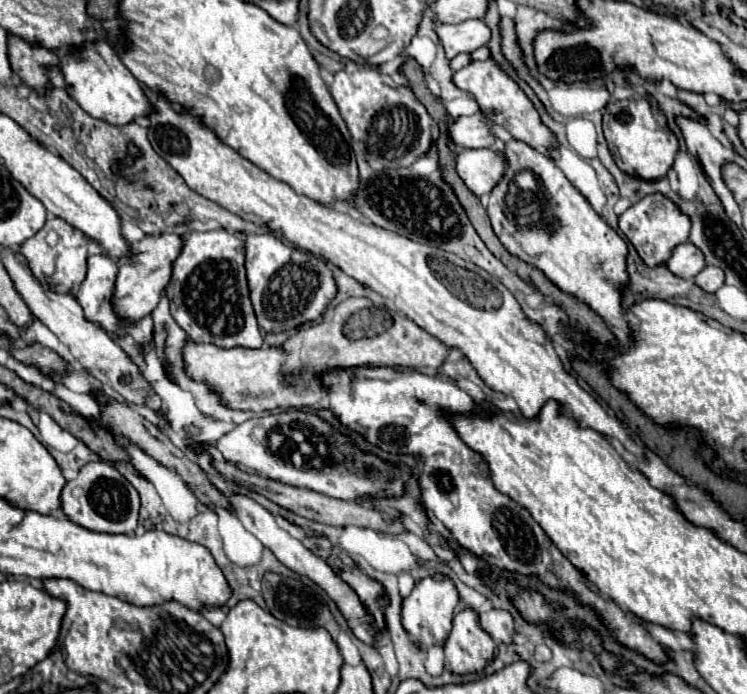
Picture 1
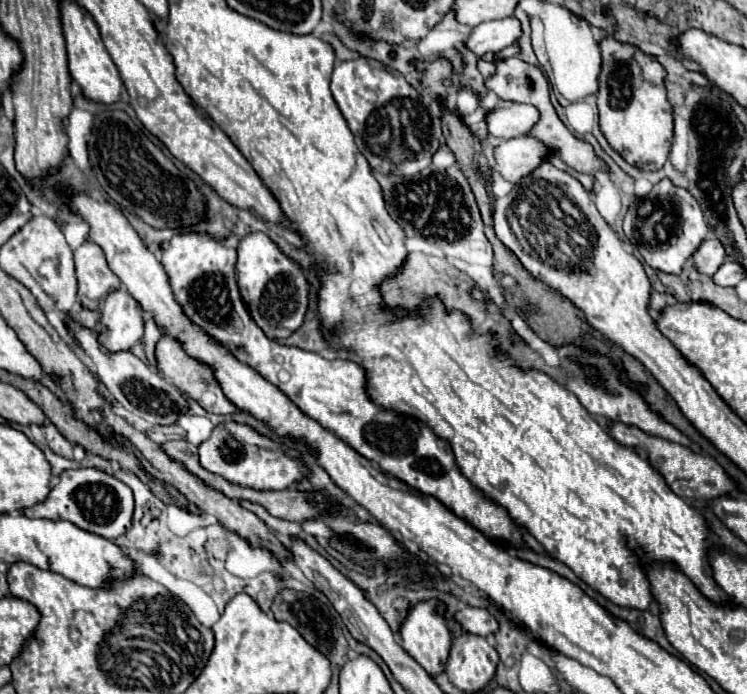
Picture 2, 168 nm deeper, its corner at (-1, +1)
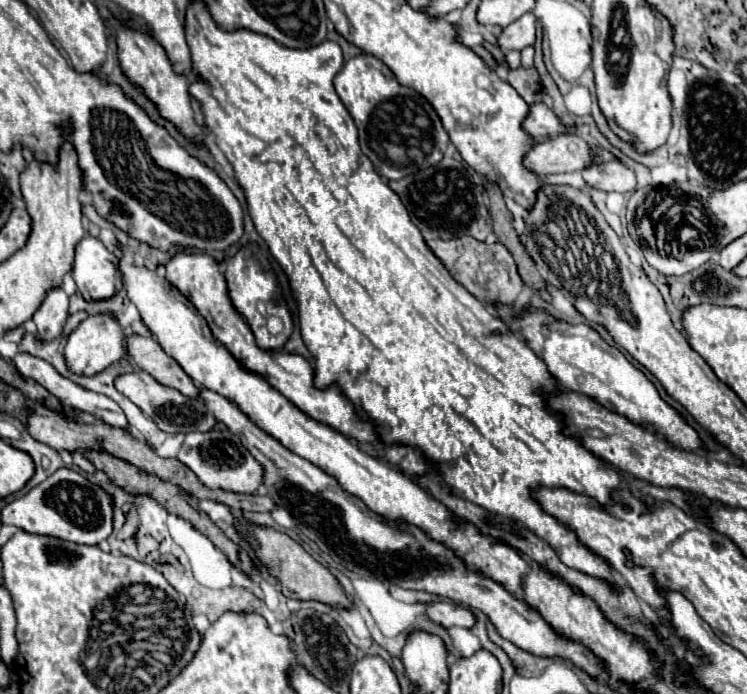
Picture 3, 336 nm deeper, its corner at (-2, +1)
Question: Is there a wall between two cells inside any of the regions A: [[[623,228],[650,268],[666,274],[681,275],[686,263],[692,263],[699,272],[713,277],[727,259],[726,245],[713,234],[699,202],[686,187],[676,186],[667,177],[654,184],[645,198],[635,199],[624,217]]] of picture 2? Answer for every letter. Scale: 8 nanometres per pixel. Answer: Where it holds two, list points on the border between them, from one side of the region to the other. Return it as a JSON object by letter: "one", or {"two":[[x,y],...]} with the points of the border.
{"A":{"two":[[712,234],[694,251],[690,257],[690,262]]}}

